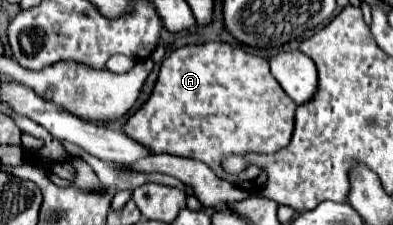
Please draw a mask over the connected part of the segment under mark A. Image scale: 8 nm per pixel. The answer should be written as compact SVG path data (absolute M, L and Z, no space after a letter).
M230 43L186 45L172 51L156 79L146 103L130 115L124 129L130 139L146 145L152 155L168 153L206 163L220 179L256 195L266 185L260 167L248 167L240 175L222 171L220 161L230 153L274 153L290 143L296 105L270 73L264 57Z

